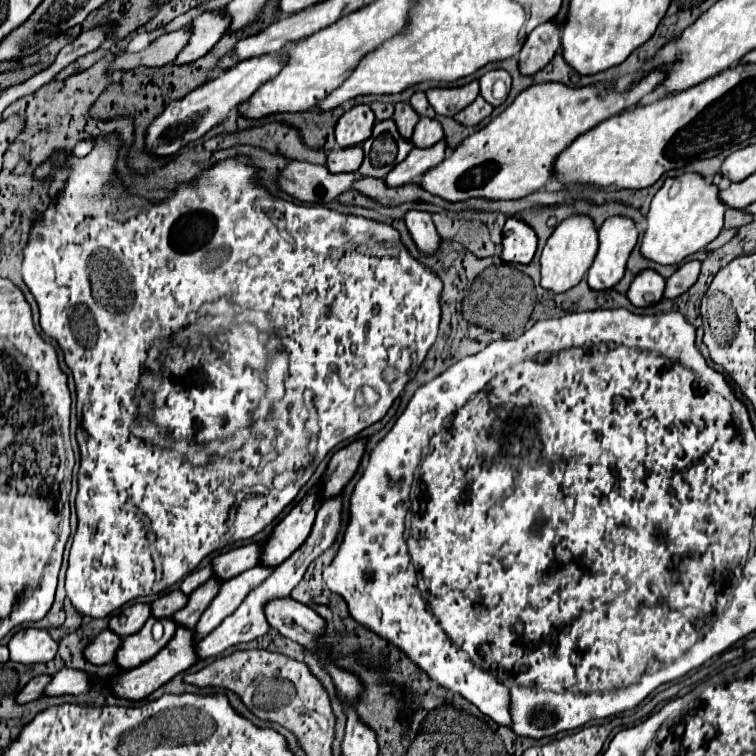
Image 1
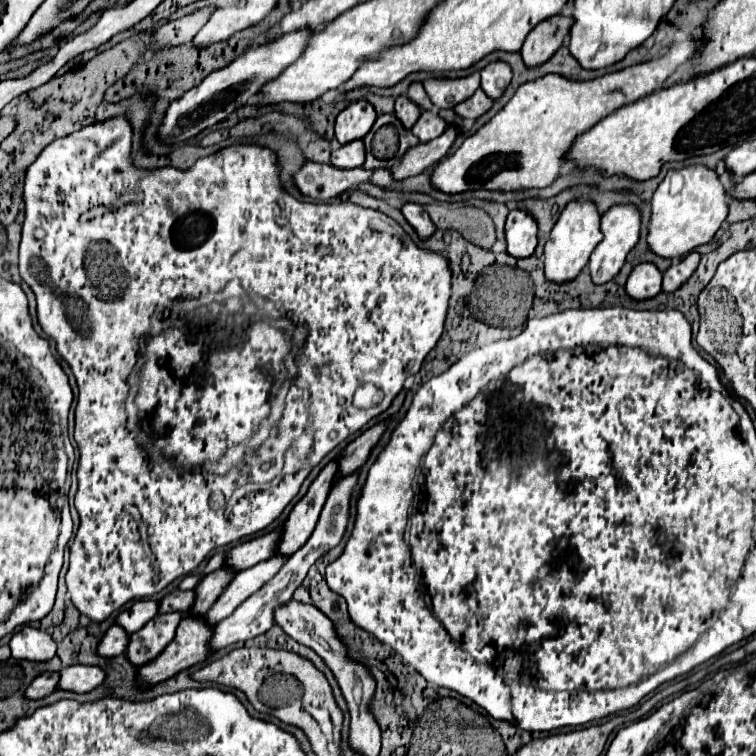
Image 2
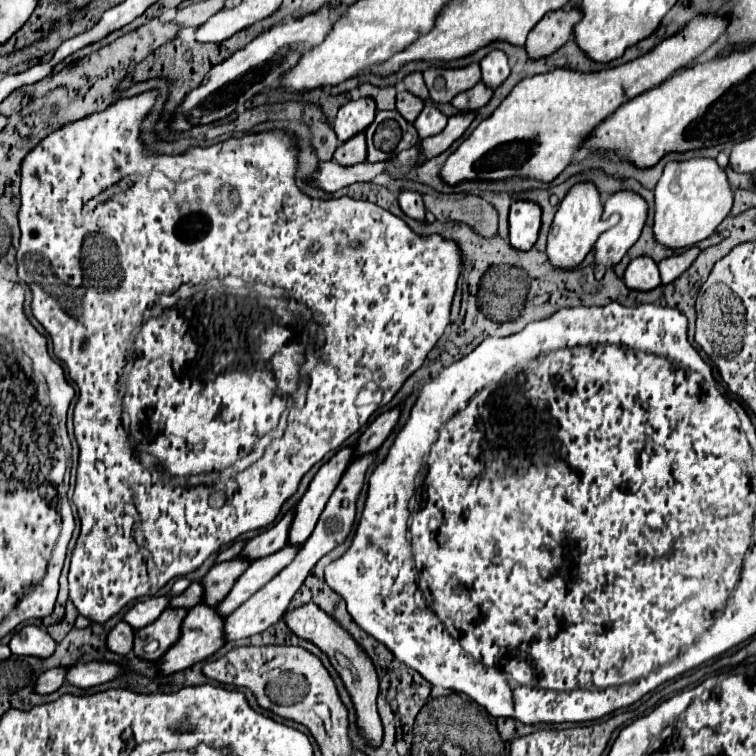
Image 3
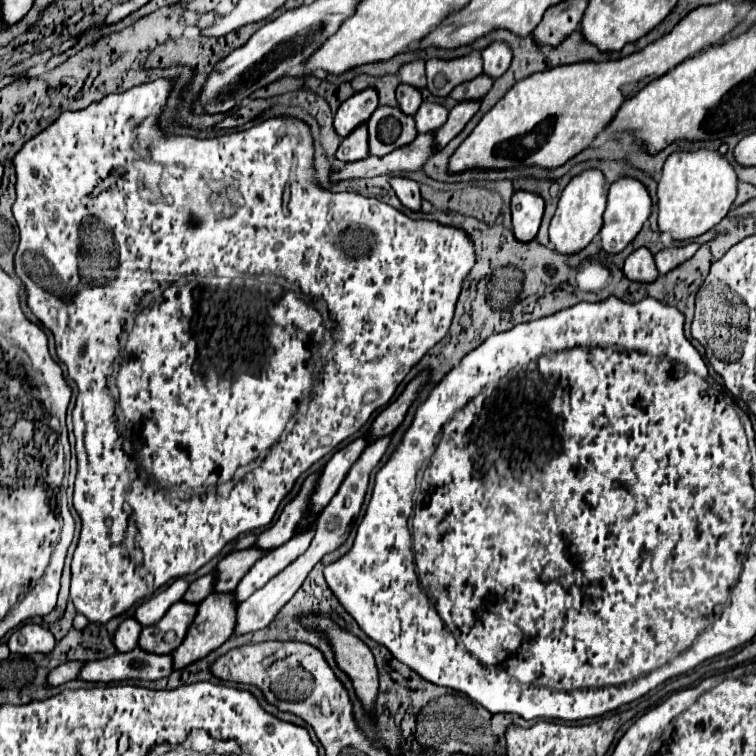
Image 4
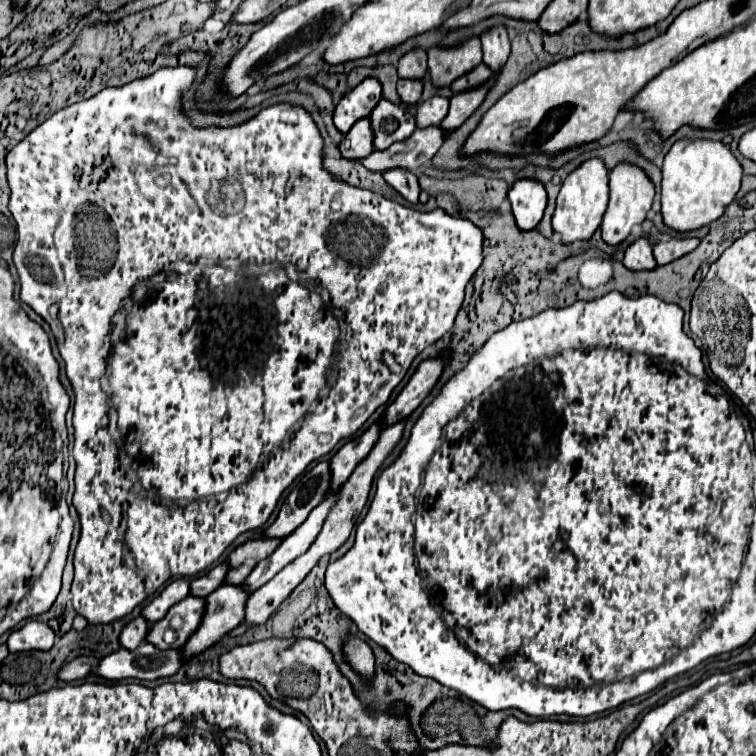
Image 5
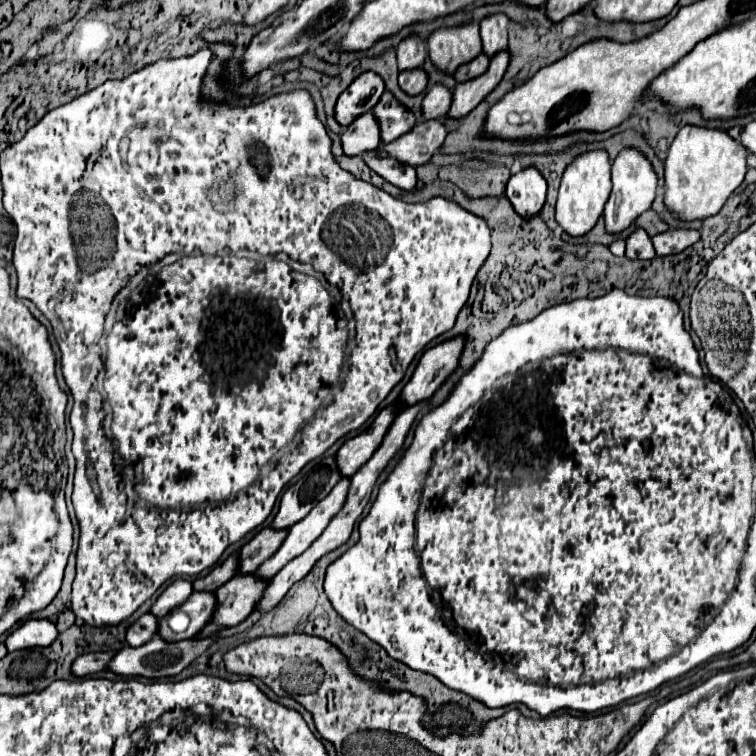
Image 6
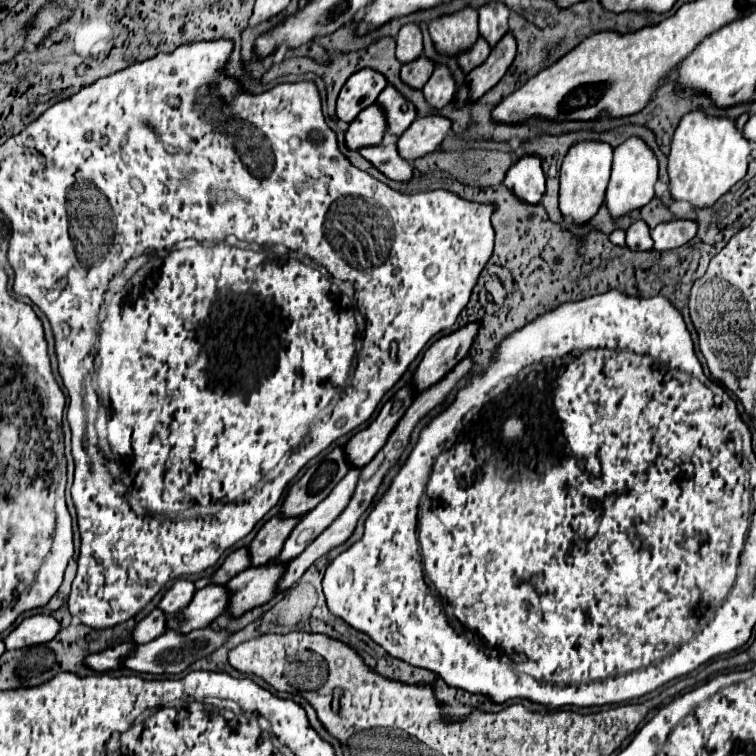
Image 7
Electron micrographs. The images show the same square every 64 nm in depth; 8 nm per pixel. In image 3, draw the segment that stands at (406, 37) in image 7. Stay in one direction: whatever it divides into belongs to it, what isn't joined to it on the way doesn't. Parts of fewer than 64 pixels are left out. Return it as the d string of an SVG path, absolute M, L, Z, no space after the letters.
M410 72L406 78L404 78L404 86L408 92L414 92L418 98L426 100L428 98L428 88L424 84L424 78L422 78L422 72Z

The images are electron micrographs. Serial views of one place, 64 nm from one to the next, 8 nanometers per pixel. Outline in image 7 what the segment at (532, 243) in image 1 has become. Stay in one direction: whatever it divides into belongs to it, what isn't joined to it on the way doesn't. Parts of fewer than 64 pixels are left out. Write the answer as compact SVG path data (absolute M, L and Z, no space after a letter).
M524 154L516 162L510 164L504 184L512 188L512 192L530 204L540 202L540 196L546 190L542 160L538 154Z

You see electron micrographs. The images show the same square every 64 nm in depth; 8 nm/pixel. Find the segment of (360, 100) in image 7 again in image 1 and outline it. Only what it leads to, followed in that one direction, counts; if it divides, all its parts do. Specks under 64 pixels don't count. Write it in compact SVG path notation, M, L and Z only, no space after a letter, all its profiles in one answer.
M356 104L348 112L344 112L336 124L336 142L342 148L362 144L374 126L374 112L368 104Z

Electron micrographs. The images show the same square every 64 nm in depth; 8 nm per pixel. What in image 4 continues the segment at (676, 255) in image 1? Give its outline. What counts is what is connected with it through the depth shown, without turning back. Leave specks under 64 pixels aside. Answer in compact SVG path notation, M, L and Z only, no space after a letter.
M676 150L672 152L658 180L658 226L674 240L692 240L714 228L732 208L738 176L734 166L718 150Z

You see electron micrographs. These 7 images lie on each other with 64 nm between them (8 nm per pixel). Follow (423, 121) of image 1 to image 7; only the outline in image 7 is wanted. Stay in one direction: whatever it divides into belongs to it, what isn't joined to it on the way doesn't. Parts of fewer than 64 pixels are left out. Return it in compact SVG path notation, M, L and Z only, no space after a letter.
M440 64L432 72L430 80L424 84L422 92L424 92L426 100L430 102L430 106L434 106L434 108L446 106L456 94L456 82L454 82L454 76L452 76L450 68L446 64Z

